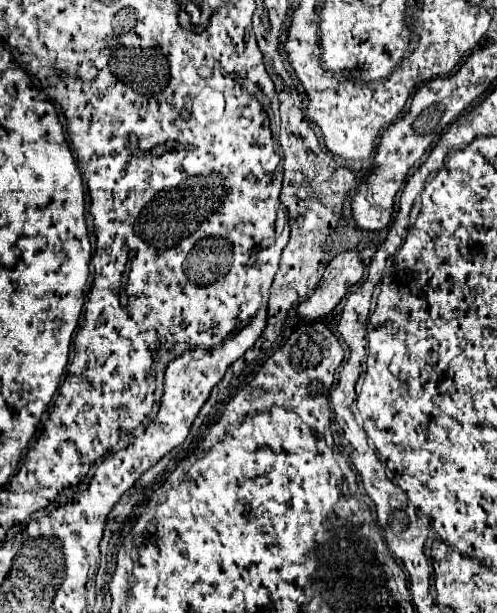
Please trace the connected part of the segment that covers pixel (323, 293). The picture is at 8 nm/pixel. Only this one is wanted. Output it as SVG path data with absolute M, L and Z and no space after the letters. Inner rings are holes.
M354 249L342 251L328 263L318 289L298 305L298 315L306 321L314 321L328 315L348 293L348 289L362 279L362 275L364 261L360 253Z

